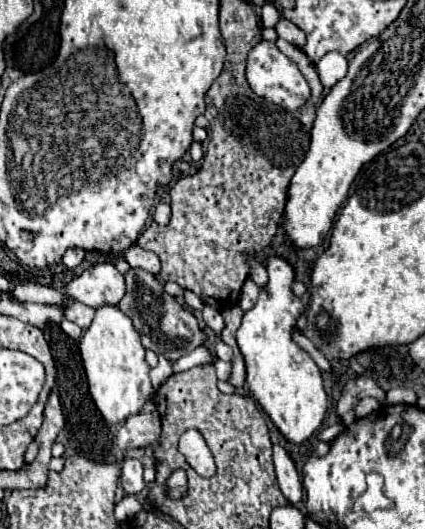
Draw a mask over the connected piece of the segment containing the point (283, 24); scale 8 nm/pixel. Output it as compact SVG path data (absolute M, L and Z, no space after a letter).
M284 17L278 21L278 25L276 25L274 29L276 29L278 37L286 39L288 43L292 43L292 45L296 45L296 47L302 47L302 45L304 45L304 41L306 41L304 31L302 31L302 29L298 29L292 21L288 21L288 19L284 19Z

